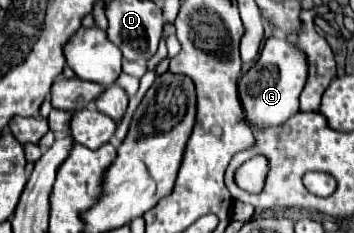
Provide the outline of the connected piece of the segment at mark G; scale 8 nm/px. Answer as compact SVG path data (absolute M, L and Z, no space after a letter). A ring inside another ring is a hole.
M271 36L265 42L255 66L243 76L239 86L247 120L255 122L257 126L279 126L281 122L287 122L293 114L299 112L299 94L305 86L307 72L309 60L299 50L299 46L293 40Z

